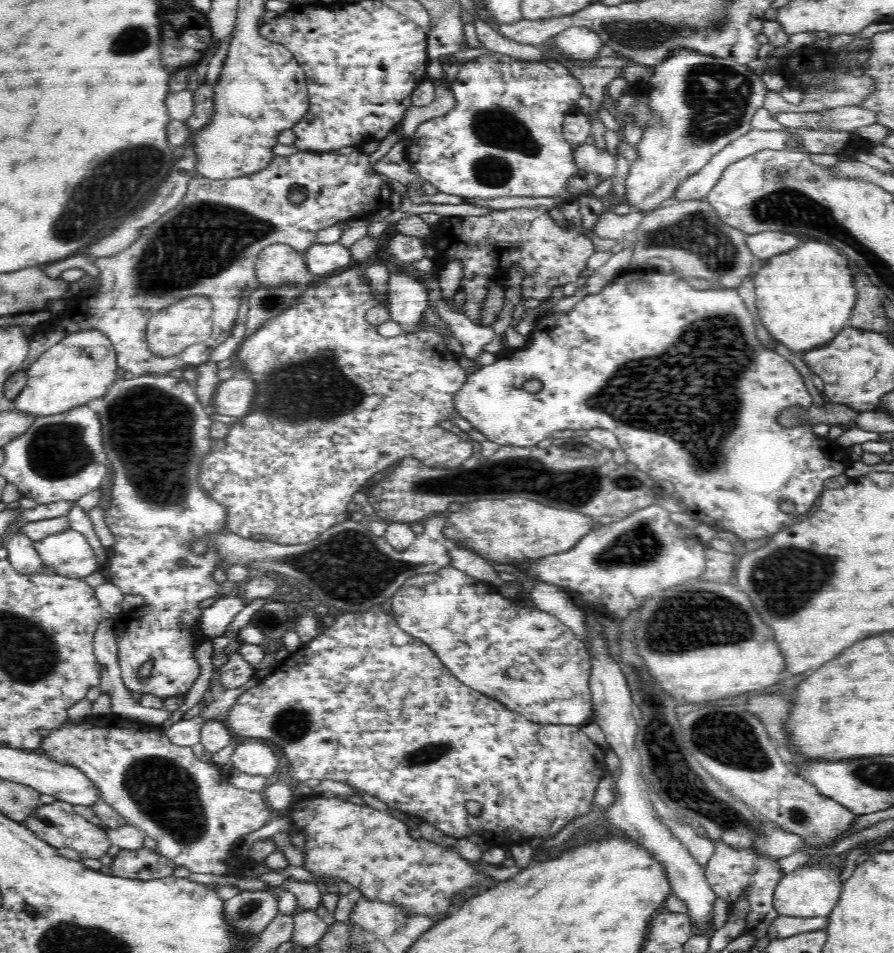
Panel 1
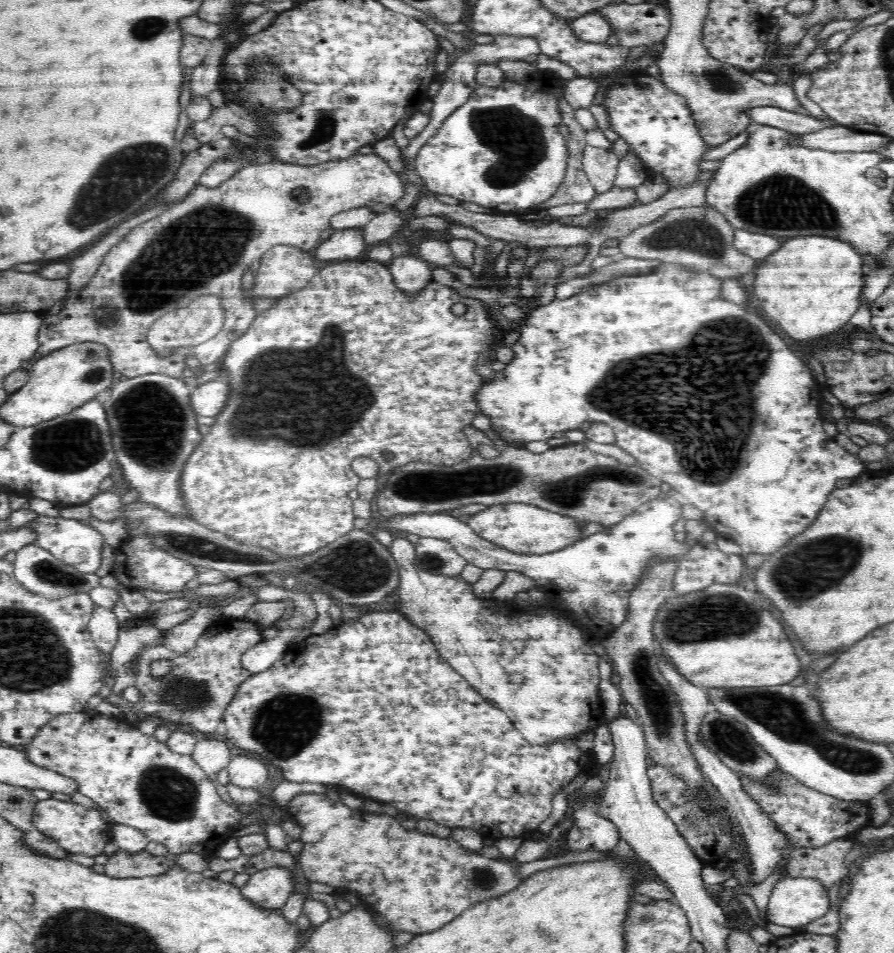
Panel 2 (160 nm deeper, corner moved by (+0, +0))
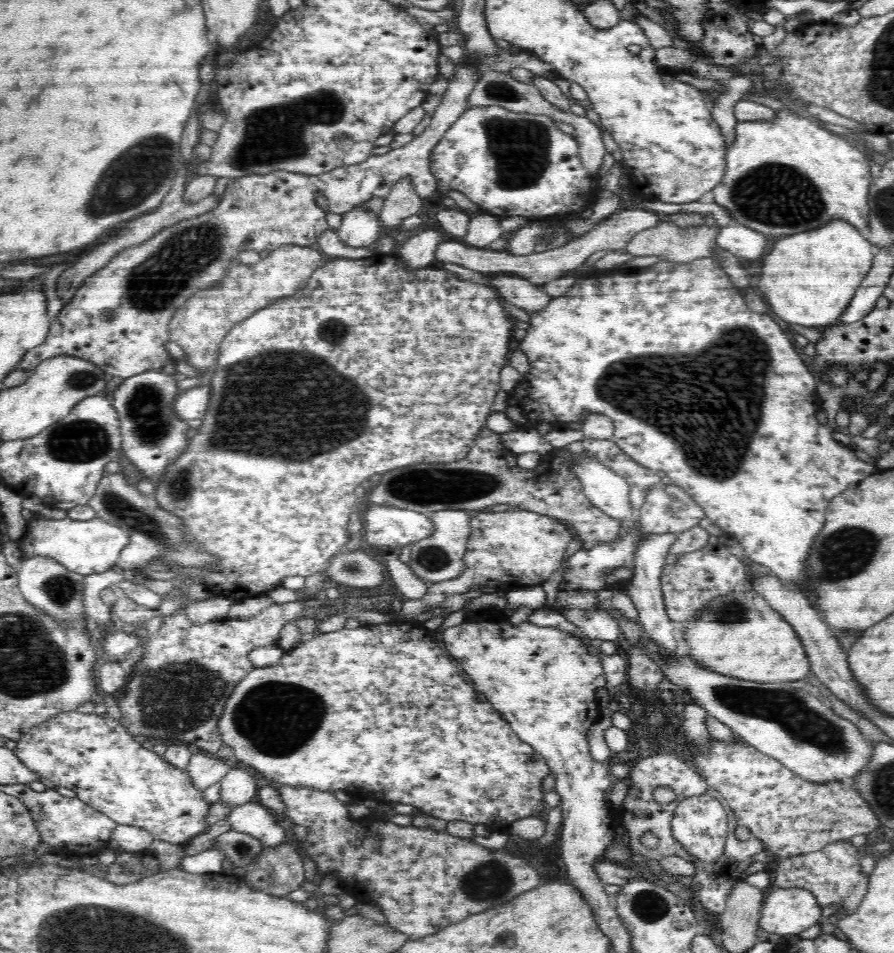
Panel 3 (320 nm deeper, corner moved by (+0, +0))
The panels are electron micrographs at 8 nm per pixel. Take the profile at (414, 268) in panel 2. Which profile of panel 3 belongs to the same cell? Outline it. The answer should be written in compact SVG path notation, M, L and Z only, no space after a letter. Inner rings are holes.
M427 227L418 235L404 242L397 255L408 269L419 269L432 266L436 259L436 248L442 242L442 232L438 228Z

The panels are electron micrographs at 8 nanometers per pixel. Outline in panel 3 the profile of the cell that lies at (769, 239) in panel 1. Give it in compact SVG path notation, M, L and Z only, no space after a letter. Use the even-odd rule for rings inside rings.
M736 222L720 228L716 244L720 249L731 252L733 258L758 258L766 248L768 236Z

